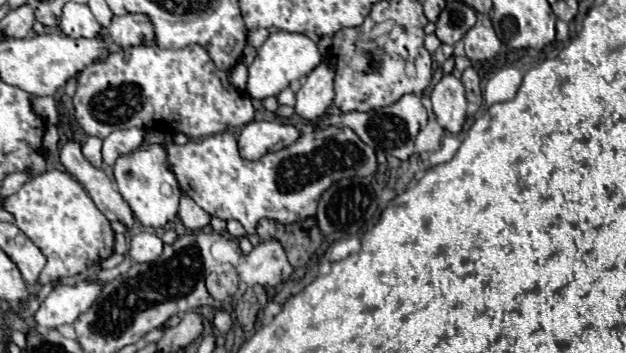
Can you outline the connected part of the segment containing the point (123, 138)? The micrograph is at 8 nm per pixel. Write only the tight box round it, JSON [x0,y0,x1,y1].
[102,129,142,165]

